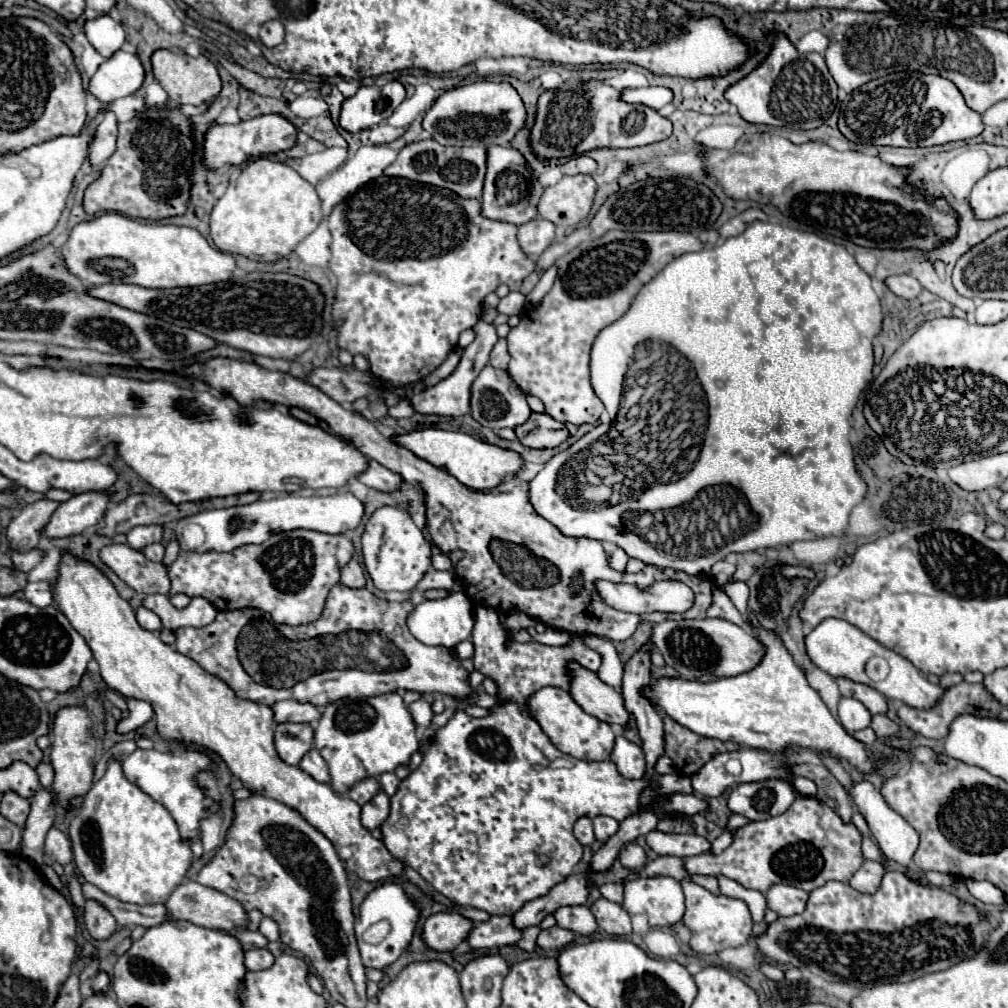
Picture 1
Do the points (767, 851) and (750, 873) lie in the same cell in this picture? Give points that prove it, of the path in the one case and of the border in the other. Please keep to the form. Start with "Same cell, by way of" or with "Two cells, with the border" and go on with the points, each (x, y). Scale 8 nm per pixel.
Same cell, by way of (755, 876)

